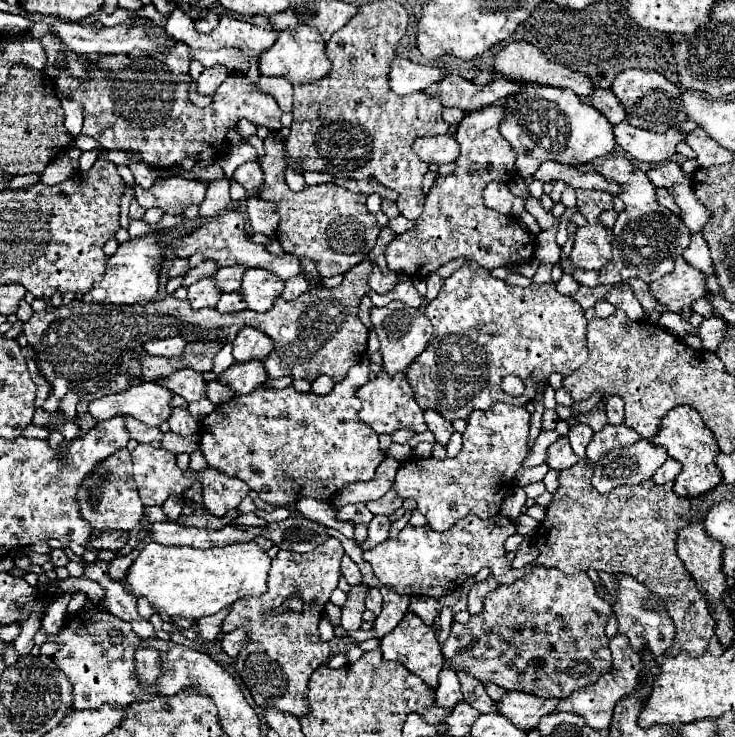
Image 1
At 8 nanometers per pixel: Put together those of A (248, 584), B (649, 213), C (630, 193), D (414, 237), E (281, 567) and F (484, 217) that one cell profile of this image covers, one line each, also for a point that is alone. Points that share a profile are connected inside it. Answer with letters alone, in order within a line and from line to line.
A
B C
D F
E

